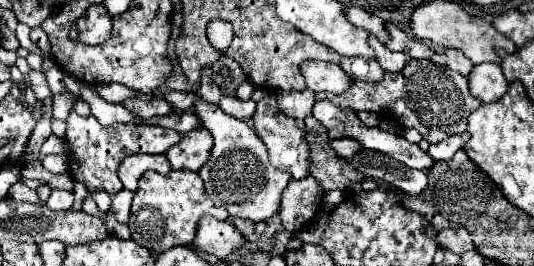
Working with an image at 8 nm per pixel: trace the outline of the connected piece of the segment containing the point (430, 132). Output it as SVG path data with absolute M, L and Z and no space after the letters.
M410 59L408 67L400 73L386 73L380 83L354 81L344 95L316 93L316 101L332 101L336 107L348 107L352 111L372 111L382 119L394 121L400 127L416 129L428 143L440 143L450 135L466 131L468 115L476 111L482 101L474 99L468 91L468 79L460 73L434 65L432 61Z

